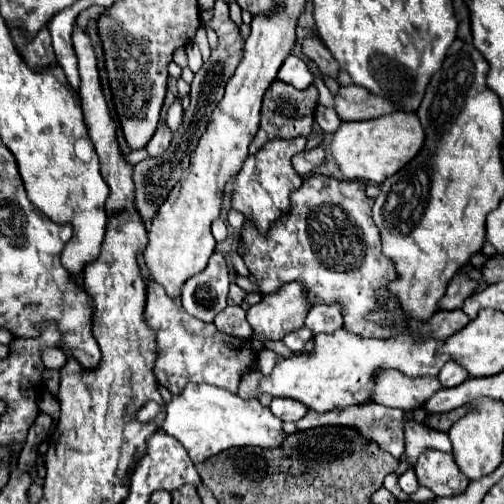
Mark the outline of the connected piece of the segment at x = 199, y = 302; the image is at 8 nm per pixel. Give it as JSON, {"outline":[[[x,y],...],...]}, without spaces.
{"outline":[[[213,253],[205,271],[193,275],[181,291],[181,303],[185,311],[205,323],[211,323],[213,317],[227,305],[231,277],[221,253]]]}

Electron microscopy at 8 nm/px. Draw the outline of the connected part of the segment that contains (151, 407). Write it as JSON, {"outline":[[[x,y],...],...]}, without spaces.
{"outline":[[[149,401],[147,405],[143,405],[137,413],[135,413],[135,419],[141,421],[141,423],[149,423],[149,421],[155,421],[155,417],[161,413],[161,405],[155,403],[155,401]]]}

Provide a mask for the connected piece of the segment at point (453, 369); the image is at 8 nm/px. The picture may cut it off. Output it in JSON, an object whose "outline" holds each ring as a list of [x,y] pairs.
{"outline":[[[447,361],[445,367],[441,369],[439,373],[439,381],[443,385],[443,389],[449,389],[449,387],[455,387],[455,385],[461,385],[469,375],[463,371],[463,367],[457,367],[453,361]]]}

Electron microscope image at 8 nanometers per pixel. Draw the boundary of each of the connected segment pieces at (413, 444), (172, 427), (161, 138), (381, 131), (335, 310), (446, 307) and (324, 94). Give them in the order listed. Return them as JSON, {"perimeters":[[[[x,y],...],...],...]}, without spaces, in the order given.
{"perimeters":[[[[405,411],[405,453],[403,459],[409,459],[411,465],[425,449],[437,449],[453,453],[447,433],[423,429],[421,423],[413,421],[413,411]]],[[[189,383],[179,395],[173,395],[169,403],[163,405],[165,411],[165,419],[163,425],[159,425],[161,431],[165,431],[167,435],[175,437],[189,453],[191,461],[203,463],[207,457],[223,451],[223,449],[231,449],[231,447],[279,447],[281,441],[285,439],[285,433],[281,429],[281,419],[277,419],[269,407],[263,407],[257,399],[241,399],[235,393],[229,393],[227,389],[219,389],[219,387],[211,387],[207,383]]],[[[161,125],[157,131],[155,131],[155,135],[151,137],[151,141],[147,143],[147,153],[151,155],[151,157],[159,157],[161,153],[165,153],[165,149],[169,147],[169,143],[171,143],[171,133],[169,133],[169,129],[165,127],[165,125]]],[[[395,111],[371,121],[341,123],[331,139],[331,155],[339,165],[345,179],[371,181],[381,185],[387,177],[395,175],[407,161],[411,161],[421,149],[425,139],[423,127],[415,113]]],[[[315,305],[309,309],[305,327],[311,329],[313,337],[319,333],[335,333],[343,325],[343,315],[339,305]]],[[[455,275],[443,295],[443,299],[439,299],[439,309],[441,311],[451,311],[451,309],[461,309],[463,301],[473,293],[473,289],[477,287],[477,281],[467,279],[467,275]]],[[[317,76],[314,78],[313,84],[319,91],[319,104],[325,107],[333,108],[335,106],[334,96],[331,94],[323,79],[319,79]]]]}

